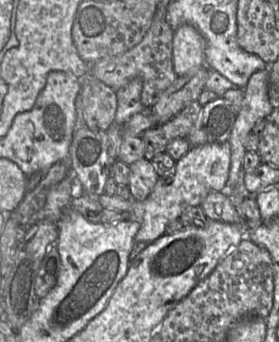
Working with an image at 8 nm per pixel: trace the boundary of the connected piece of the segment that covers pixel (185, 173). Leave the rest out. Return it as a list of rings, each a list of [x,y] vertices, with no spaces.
[[[228,141],[194,146],[175,162],[169,174],[159,177],[152,192],[144,201],[125,200],[109,194],[99,195],[97,200],[103,208],[129,212],[130,220],[140,223],[135,242],[152,243],[162,237],[167,225],[179,219],[187,208],[200,206],[211,192],[220,192],[224,189],[229,177],[230,162],[231,151]]]

